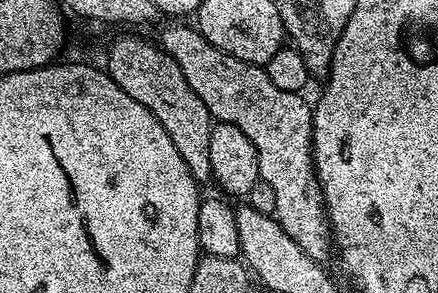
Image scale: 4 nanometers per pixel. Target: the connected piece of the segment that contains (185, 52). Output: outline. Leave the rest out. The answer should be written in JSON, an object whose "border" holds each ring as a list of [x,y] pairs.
{"border":[[[173,22],[169,29],[159,39],[160,47],[168,56],[173,56],[183,70],[183,78],[187,78],[187,86],[199,94],[203,106],[207,106],[214,121],[223,124],[234,124],[251,138],[251,146],[255,146],[259,158],[260,183],[269,187],[273,195],[272,215],[287,230],[291,242],[299,242],[305,253],[312,260],[328,261],[329,244],[331,248],[331,225],[325,214],[325,199],[321,193],[321,183],[317,180],[317,170],[313,162],[313,110],[310,101],[304,100],[301,92],[279,90],[271,78],[267,78],[264,67],[260,64],[248,64],[239,58],[231,58],[223,50],[211,46],[201,37],[196,27],[185,22]]]}

